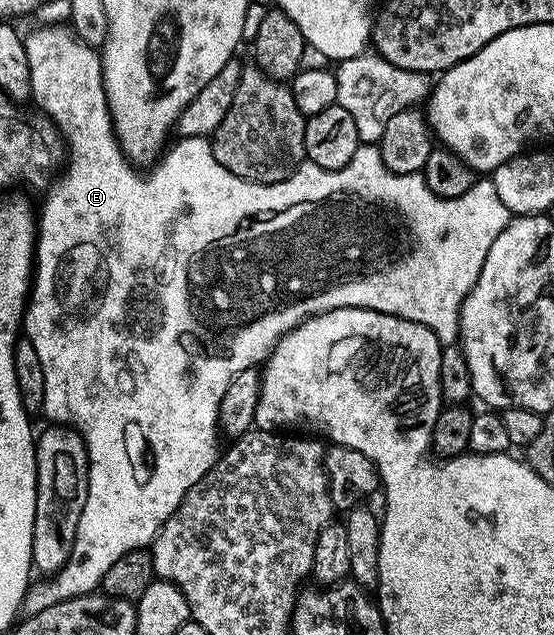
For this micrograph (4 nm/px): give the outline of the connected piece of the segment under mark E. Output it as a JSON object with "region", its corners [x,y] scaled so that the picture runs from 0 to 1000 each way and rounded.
{"region":[[[114,36],[69,44],[56,54],[51,50],[45,58],[56,153],[70,164],[65,167],[106,202],[117,224],[117,265],[83,299],[78,331],[72,328],[67,335],[63,428],[38,518],[45,534],[60,540],[60,548],[67,551],[74,584],[81,587],[76,655],[87,657],[87,665],[134,672],[150,683],[150,696],[157,701],[161,767],[153,805],[146,805],[146,824],[139,824],[132,868],[117,893],[105,896],[90,912],[65,913],[42,939],[40,964],[52,972],[67,969],[67,962],[81,962],[81,956],[96,956],[96,950],[173,932],[190,899],[197,899],[197,893],[204,893],[204,887],[211,887],[218,874],[271,860],[287,841],[289,830],[307,817],[312,805],[319,805],[339,773],[388,734],[399,718],[395,643],[399,631],[406,628],[406,616],[413,616],[413,603],[421,603],[421,597],[435,584],[462,580],[469,572],[480,570],[498,540],[556,499],[616,483],[671,487],[774,515],[774,521],[789,528],[798,545],[823,542],[836,472],[847,465],[854,446],[861,446],[861,433],[868,433],[868,420],[875,414],[875,402],[883,402],[883,389],[890,389],[890,376],[897,376],[897,370],[912,364],[926,340],[912,320],[904,320],[904,307],[897,307],[892,283],[859,283],[857,291],[830,310],[791,310],[782,307],[782,301],[774,301],[762,272],[702,269],[702,263],[695,263],[688,250],[682,227],[677,225],[650,227],[648,236],[637,244],[637,250],[630,250],[630,257],[623,257],[623,263],[581,266],[549,257],[529,276],[491,291],[444,285],[421,276],[421,269],[406,269],[406,263],[399,263],[399,257],[392,257],[392,250],[381,243],[381,224],[372,216],[323,216],[318,228],[310,227],[264,271],[253,269],[229,252],[215,228],[215,217],[208,214],[208,197],[200,191],[186,129],[186,91],[173,72],[157,71],[137,58],[134,46]]]}

